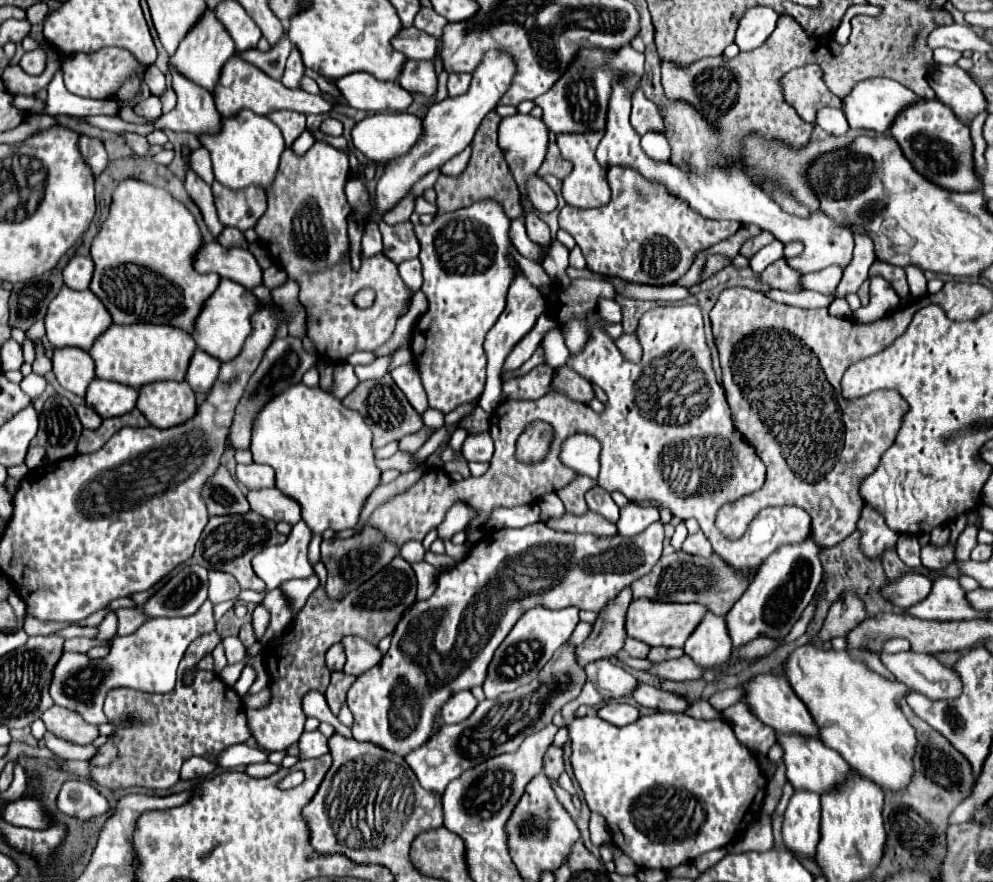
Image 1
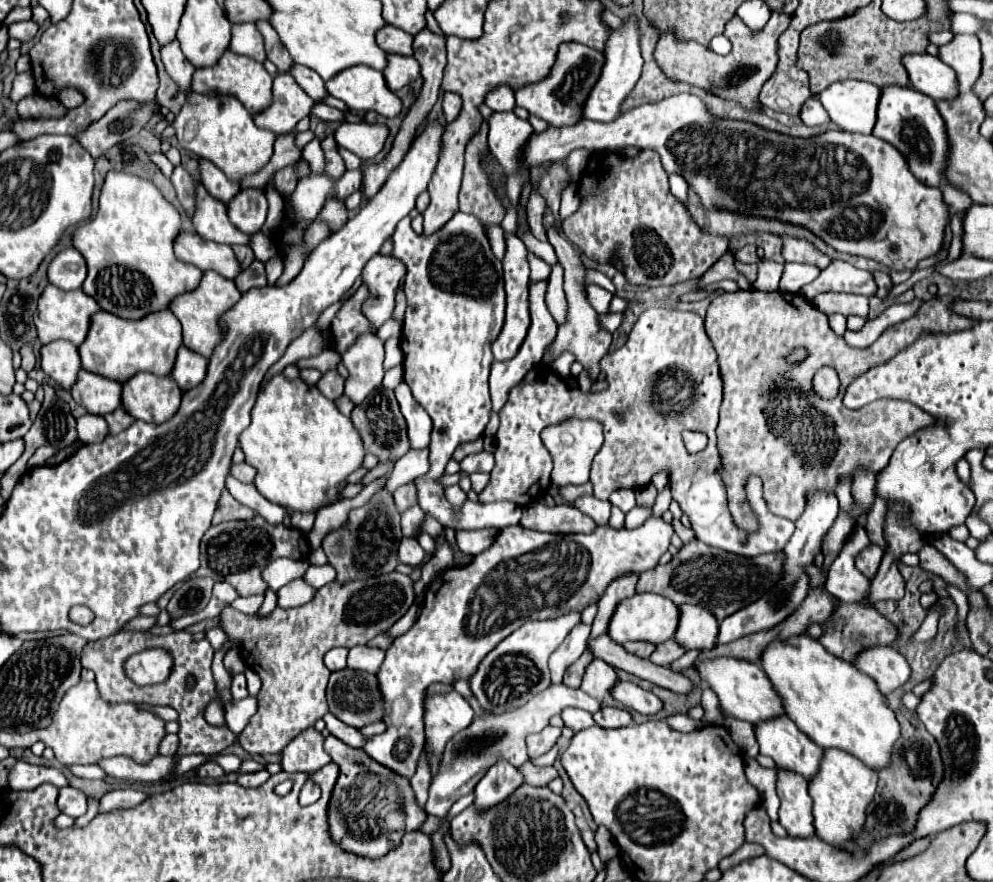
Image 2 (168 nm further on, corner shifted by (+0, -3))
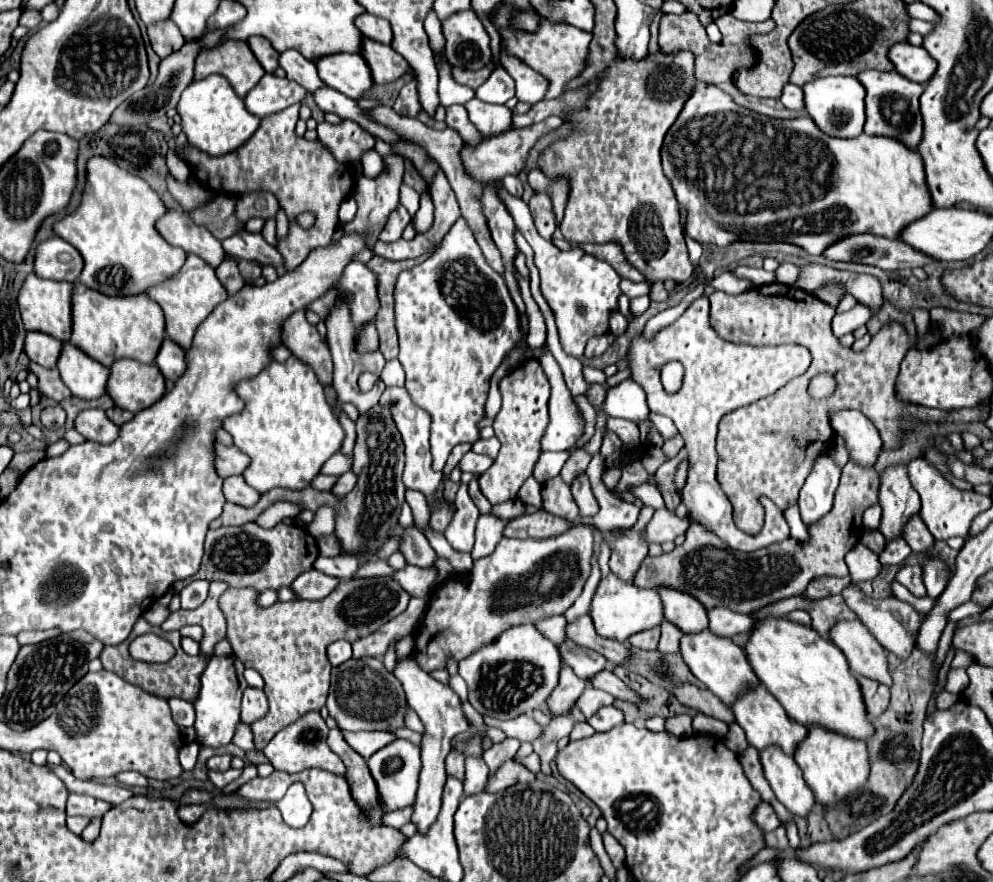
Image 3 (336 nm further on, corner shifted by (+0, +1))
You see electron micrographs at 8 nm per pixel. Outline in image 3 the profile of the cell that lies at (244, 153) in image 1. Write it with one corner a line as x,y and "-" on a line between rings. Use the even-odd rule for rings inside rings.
210,75
202,81
194,81
182,93
178,115
182,117
182,131
186,133
188,141
212,157
220,157
238,149
260,125
260,119
244,107
244,101
234,93
234,89
230,89
230,83
222,75

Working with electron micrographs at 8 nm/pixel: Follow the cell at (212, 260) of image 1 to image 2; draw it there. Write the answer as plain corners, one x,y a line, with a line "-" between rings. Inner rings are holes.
182,231
176,237
174,253
180,261
190,263
202,271
216,271
226,279
236,279
242,273
230,245
218,245
202,239
198,233

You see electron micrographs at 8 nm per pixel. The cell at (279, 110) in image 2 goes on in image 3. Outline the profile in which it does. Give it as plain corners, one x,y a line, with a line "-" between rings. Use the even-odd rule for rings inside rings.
264,75
262,81
248,93
244,103
248,103
248,111
266,117
272,113
278,113
294,103
300,103
306,95
306,89
302,89
298,83
280,79
276,75

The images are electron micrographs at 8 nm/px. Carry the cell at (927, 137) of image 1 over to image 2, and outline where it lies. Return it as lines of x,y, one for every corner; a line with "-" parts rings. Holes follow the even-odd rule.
898,85
884,87
878,103
878,121
872,133
894,145
906,157
914,177
918,177
922,183
932,187
942,185
946,157
950,155
948,155
946,125
938,113
934,99
912,87
898,87

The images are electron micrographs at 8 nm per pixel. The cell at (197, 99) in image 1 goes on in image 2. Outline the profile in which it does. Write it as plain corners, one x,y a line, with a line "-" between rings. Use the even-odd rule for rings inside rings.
172,41
170,45
162,47
160,49
162,53
162,63
168,71
168,75
174,79
174,83
178,85
178,89
184,93
184,95
190,95
192,93
192,75
194,75
194,65
190,65
186,61
186,57
182,55
180,47
178,47
178,41

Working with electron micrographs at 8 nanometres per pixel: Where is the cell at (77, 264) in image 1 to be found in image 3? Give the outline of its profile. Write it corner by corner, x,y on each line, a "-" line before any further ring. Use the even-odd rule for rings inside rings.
50,237
36,247
34,273
54,281
76,281
84,267
82,255
60,237

